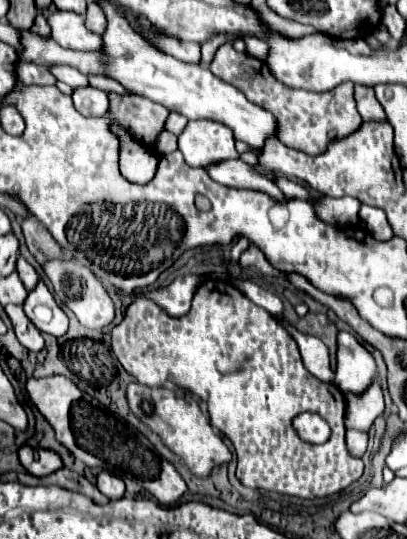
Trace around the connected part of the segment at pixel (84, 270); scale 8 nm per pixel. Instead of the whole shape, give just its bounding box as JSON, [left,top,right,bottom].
[42,259,114,329]

